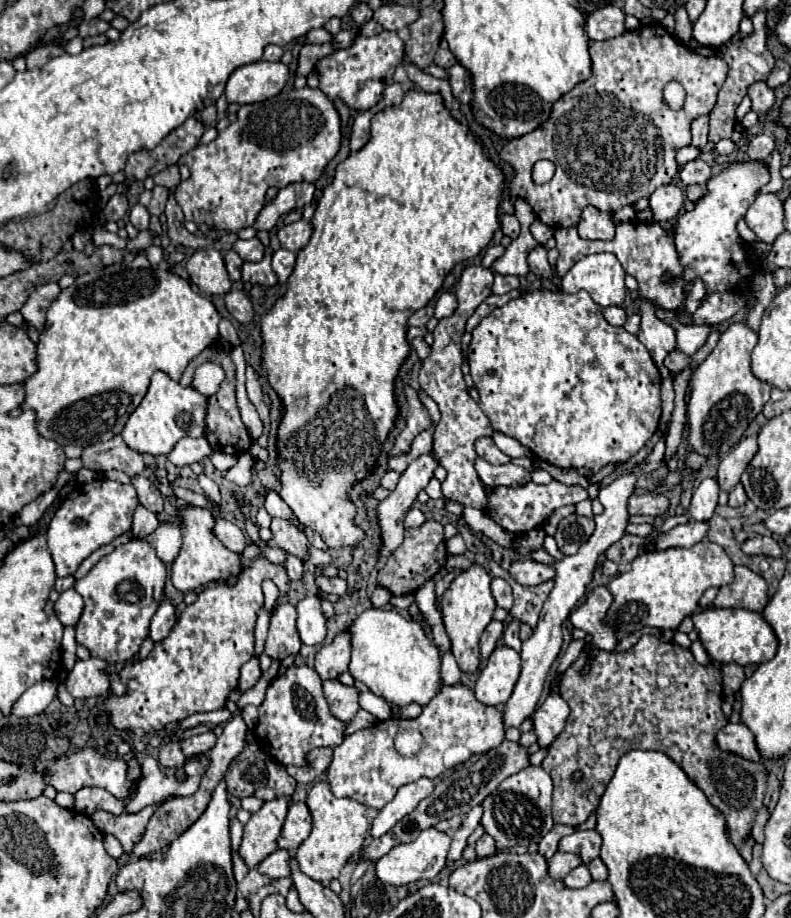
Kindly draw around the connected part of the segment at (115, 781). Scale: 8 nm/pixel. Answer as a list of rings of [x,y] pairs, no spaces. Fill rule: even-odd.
[[[83,748],[71,756],[63,756],[43,772],[49,776],[49,784],[55,786],[57,792],[77,792],[83,786],[101,786],[117,798],[127,798],[127,800],[131,798],[129,794],[131,782],[127,780],[127,762],[123,758],[101,756],[95,748]]]

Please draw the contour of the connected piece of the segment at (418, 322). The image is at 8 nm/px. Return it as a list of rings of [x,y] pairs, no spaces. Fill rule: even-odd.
[[[423,306],[421,310],[417,310],[417,312],[407,320],[407,326],[425,326],[431,316],[433,316],[433,306]]]

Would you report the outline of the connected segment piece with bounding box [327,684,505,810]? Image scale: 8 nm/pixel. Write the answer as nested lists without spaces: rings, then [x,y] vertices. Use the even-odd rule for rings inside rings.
[[[463,684],[443,686],[437,696],[423,708],[421,716],[413,720],[389,718],[375,722],[371,728],[359,730],[347,736],[335,750],[333,762],[327,770],[327,780],[335,796],[353,798],[365,806],[381,810],[395,792],[419,778],[437,778],[439,774],[479,756],[491,748],[497,748],[505,740],[503,710],[481,704],[473,690]],[[401,730],[417,730],[423,736],[423,748],[419,756],[401,756],[395,750],[395,736]]]

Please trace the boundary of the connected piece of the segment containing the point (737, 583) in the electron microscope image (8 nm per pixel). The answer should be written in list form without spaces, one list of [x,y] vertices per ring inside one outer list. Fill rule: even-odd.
[[[735,566],[735,580],[719,588],[713,604],[717,608],[745,608],[763,612],[767,600],[767,582],[747,566]]]

